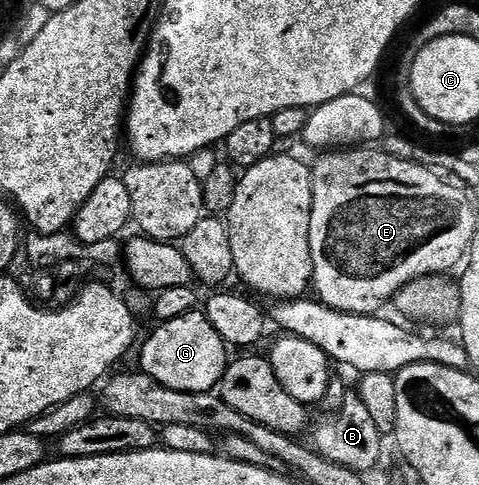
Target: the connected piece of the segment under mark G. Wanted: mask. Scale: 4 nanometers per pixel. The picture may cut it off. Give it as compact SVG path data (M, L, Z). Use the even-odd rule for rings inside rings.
M194 310L156 326L141 348L140 371L171 390L212 393L221 383L231 352L206 313Z

